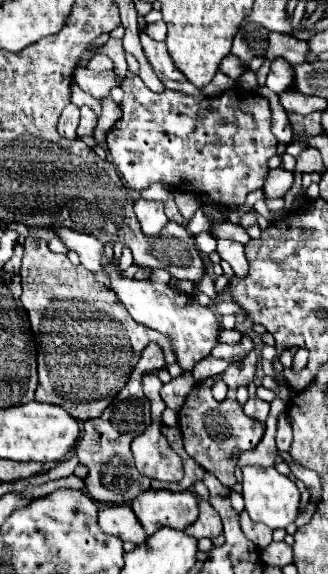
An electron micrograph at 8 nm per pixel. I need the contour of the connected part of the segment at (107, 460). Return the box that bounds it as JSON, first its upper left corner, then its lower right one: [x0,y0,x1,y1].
[75,344,205,504]

